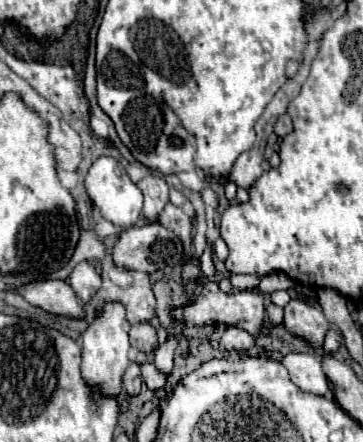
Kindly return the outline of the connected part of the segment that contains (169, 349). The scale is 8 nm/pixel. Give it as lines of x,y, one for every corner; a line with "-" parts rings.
172,336
164,342
164,346
156,348
156,358
154,358
154,366
158,368
160,374
170,374
172,372
172,364
174,364
174,350
178,346
178,338

